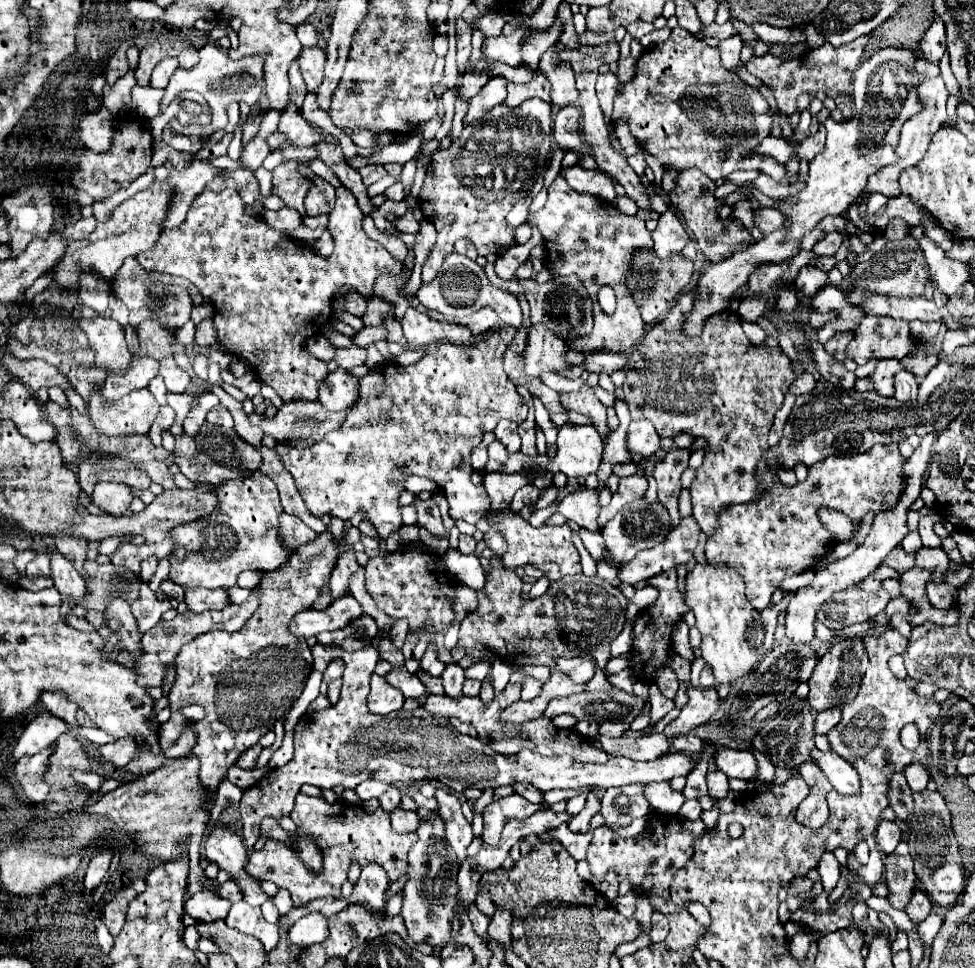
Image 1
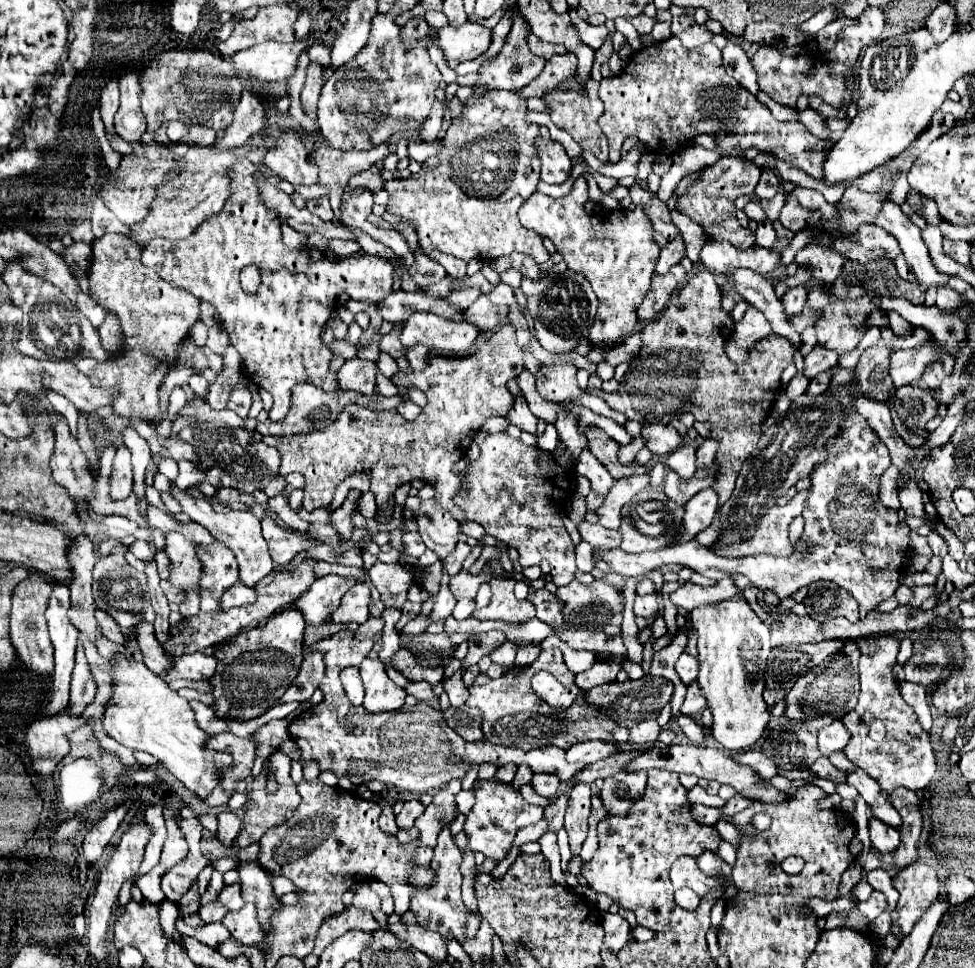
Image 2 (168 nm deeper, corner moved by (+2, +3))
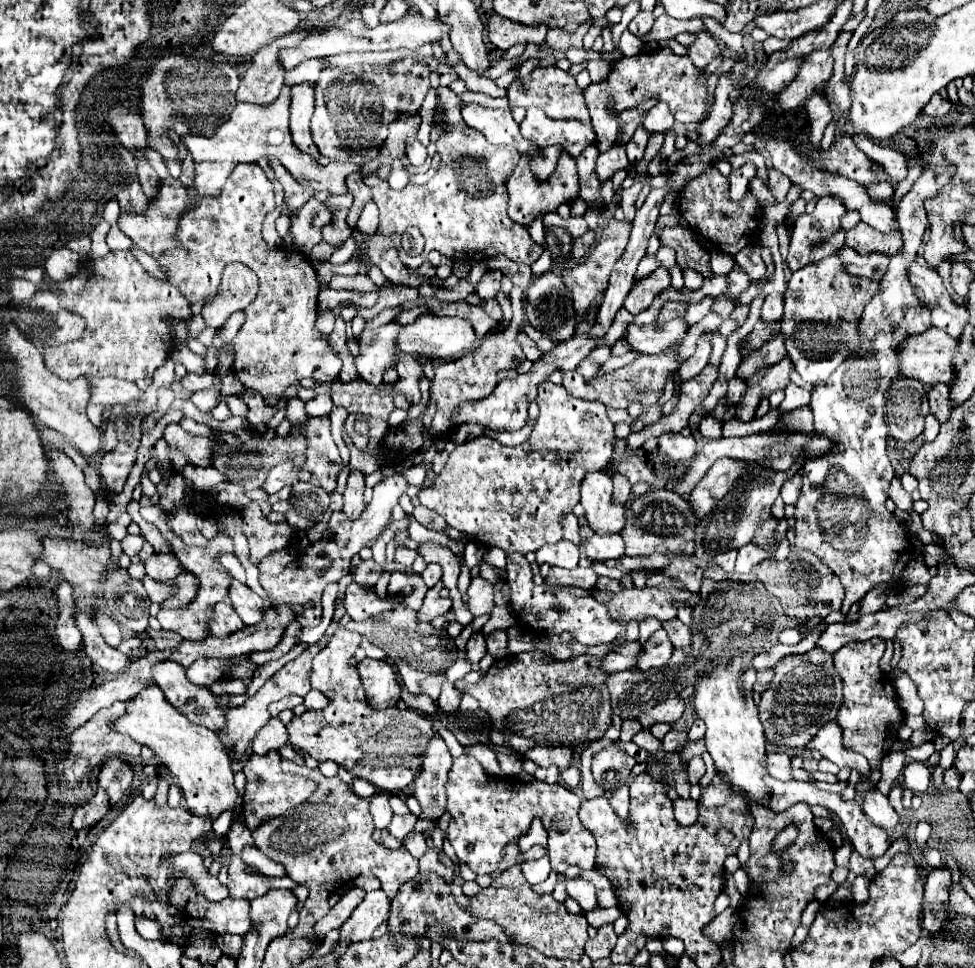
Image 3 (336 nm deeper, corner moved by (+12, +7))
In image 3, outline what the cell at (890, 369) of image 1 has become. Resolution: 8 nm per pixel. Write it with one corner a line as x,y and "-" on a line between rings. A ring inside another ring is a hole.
929,329
921,337
909,337
901,345
901,375
917,379
927,385
955,381
953,357
957,353
957,341
943,329

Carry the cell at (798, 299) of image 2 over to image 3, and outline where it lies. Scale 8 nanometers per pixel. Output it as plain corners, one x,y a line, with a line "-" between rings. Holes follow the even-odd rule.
779,293
777,295
769,295
765,299
765,303
763,303
761,317
765,321
779,321
781,319
781,313
783,313
783,309
781,309
781,295

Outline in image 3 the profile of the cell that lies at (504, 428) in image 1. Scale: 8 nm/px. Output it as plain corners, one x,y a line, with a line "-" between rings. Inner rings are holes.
543,381
537,387
537,405
541,407
531,437
517,447
505,447
497,439
477,437
459,445
435,479
433,489
421,489
419,501
427,509
437,511
457,531
471,537
483,547
499,547
505,553
529,553
543,545
553,545
563,539
561,521
579,503
579,487
587,473
603,471
611,459
615,433
607,417
607,407
601,401
585,401
569,395
563,385

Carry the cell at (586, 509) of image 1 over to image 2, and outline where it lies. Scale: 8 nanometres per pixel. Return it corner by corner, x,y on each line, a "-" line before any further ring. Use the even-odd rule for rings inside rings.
581,521
579,525
581,537
595,549
615,549
619,547
619,533
617,531
607,531
605,527
589,521

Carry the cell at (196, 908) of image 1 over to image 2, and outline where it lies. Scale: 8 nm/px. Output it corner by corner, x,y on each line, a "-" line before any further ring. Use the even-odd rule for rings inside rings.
239,885
223,887
221,893
219,893
219,901
223,905
227,905
227,909
231,909
231,911
241,909
243,907
243,899
241,899
241,893
239,893

